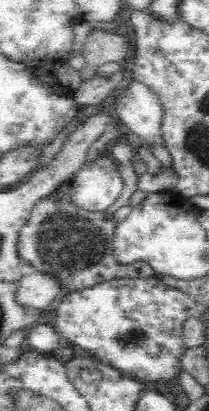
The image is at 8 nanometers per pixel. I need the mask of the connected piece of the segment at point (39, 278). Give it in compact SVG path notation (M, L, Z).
M29 270L19 280L16 299L28 307L45 309L61 295L60 279L42 270Z

